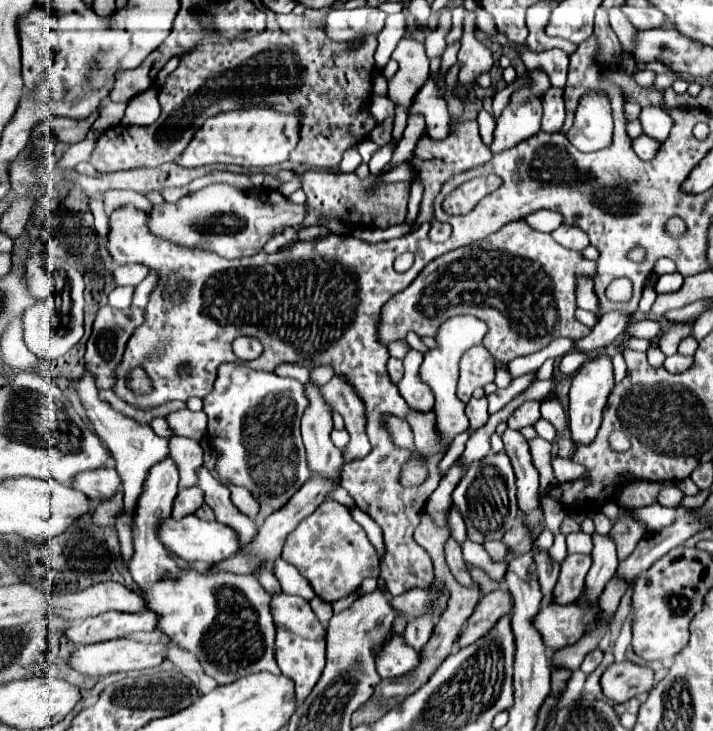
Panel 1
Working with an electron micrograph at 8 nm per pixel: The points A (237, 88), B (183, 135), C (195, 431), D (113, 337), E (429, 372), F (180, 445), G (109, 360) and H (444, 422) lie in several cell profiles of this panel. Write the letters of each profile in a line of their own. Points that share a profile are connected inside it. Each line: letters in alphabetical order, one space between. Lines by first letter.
A B
C
D G
E H
F

